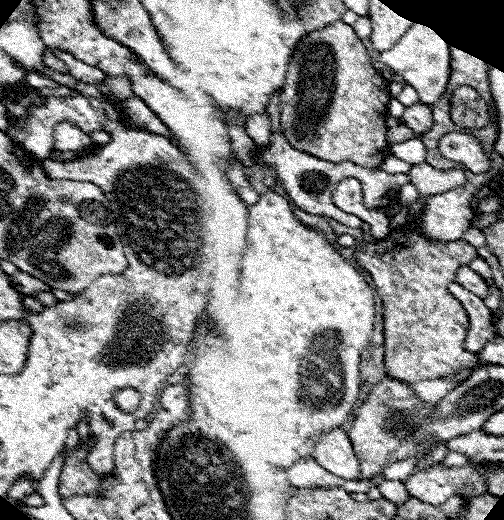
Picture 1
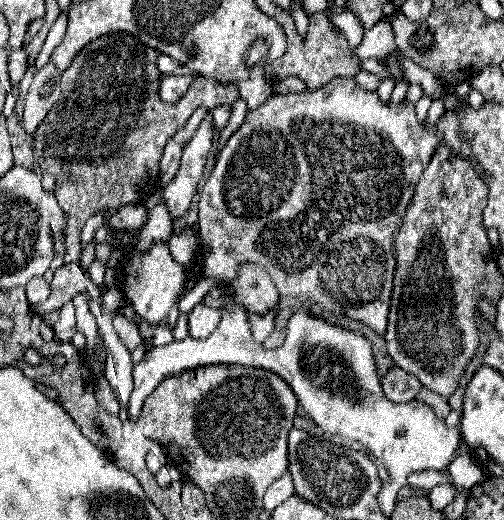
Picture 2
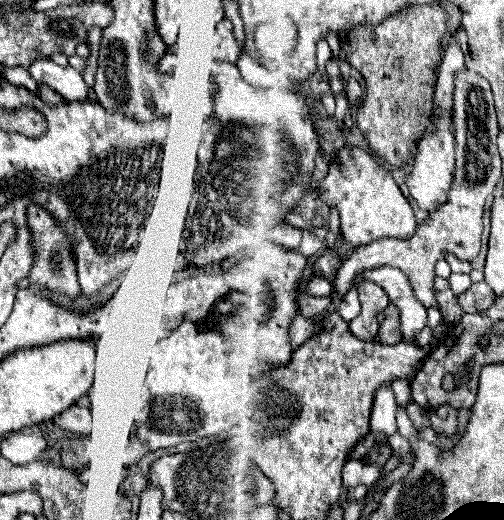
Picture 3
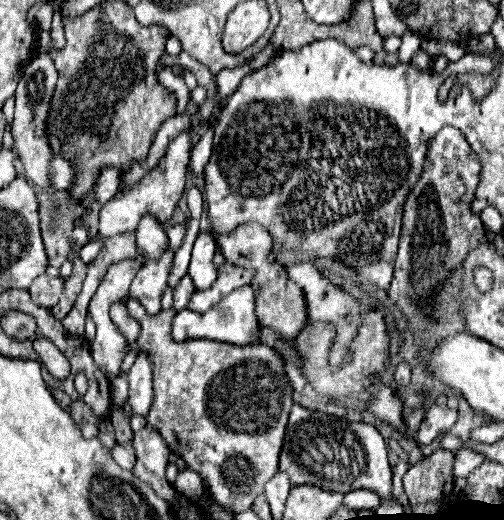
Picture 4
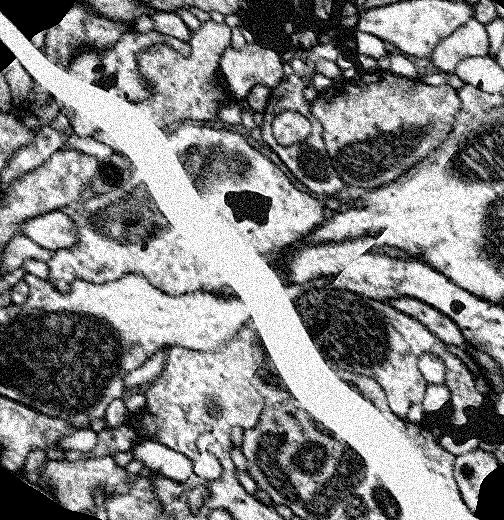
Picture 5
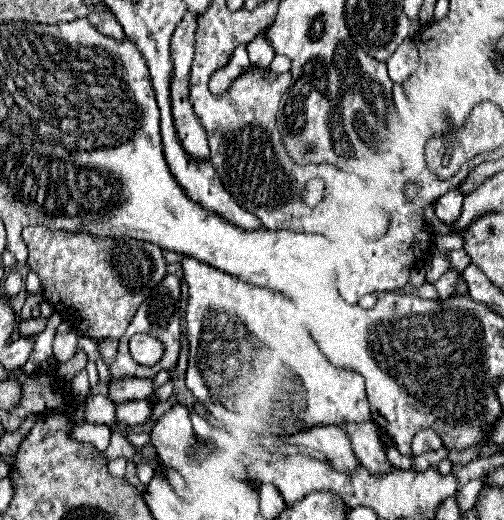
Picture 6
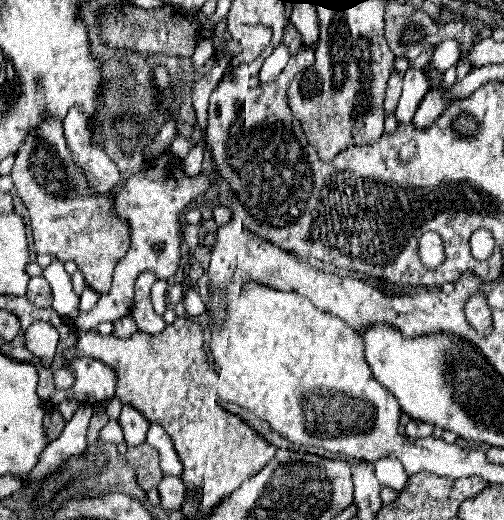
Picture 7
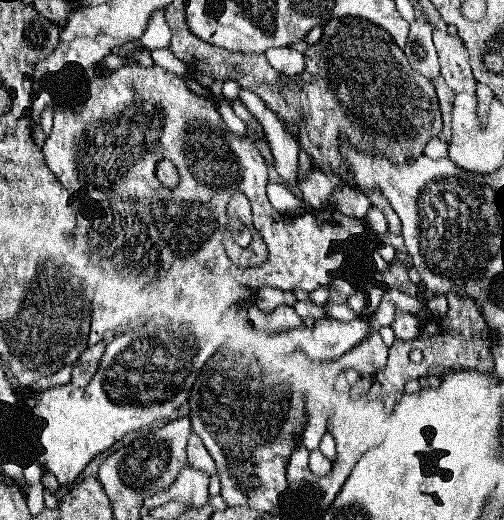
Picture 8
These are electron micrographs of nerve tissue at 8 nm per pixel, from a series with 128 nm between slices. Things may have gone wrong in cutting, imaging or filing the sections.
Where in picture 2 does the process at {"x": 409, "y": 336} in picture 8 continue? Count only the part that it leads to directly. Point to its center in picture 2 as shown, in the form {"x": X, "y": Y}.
{"x": 63, "y": 331}

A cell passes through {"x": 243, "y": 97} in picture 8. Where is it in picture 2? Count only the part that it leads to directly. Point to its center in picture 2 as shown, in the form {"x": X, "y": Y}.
{"x": 178, "y": 194}

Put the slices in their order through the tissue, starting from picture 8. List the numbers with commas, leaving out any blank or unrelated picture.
8, 2, 4, 3, 7, 1, 5, 6

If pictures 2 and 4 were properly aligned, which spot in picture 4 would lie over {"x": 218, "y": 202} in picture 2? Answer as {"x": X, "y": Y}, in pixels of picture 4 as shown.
{"x": 214, "y": 178}

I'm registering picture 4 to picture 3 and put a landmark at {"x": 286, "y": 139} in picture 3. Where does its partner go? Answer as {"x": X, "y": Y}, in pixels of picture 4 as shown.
{"x": 231, "y": 129}

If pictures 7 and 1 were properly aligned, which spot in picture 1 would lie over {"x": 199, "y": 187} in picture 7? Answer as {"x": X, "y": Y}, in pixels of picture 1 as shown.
{"x": 235, "y": 176}

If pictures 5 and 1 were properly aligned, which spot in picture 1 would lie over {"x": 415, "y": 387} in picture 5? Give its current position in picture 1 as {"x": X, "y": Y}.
{"x": 86, "y": 149}

